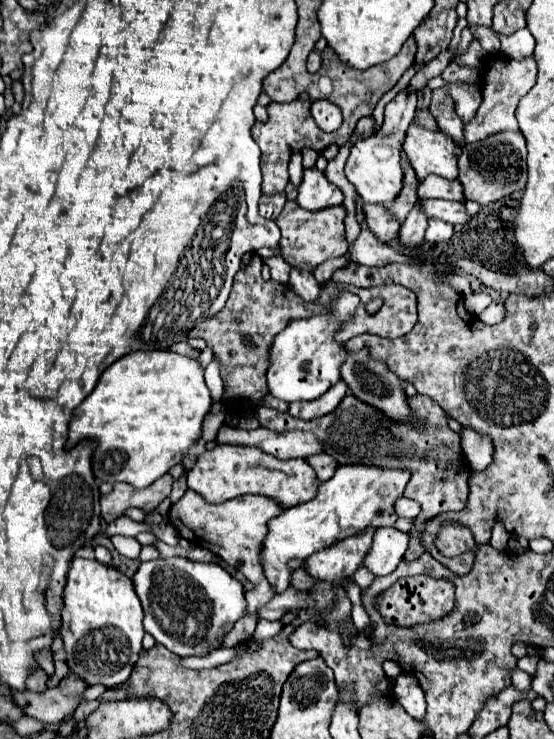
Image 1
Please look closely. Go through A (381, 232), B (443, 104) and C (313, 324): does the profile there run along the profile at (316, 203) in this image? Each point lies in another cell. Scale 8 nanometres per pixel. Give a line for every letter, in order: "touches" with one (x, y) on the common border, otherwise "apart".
A: apart
B: apart
C: apart

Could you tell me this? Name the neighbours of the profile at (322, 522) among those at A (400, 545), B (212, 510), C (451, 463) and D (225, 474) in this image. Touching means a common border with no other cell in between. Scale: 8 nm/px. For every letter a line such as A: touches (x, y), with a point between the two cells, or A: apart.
A: touches (385, 526)
B: touches (264, 544)
C: touches (383, 467)
D: touches (306, 501)

